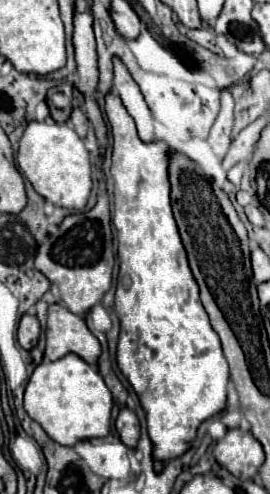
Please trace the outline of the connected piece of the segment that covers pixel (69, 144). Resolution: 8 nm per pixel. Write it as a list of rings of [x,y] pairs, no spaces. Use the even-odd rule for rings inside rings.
[[[30,122],[20,138],[16,160],[20,172],[44,200],[70,210],[80,210],[86,206],[92,190],[92,166],[84,142],[70,126],[56,122]]]

